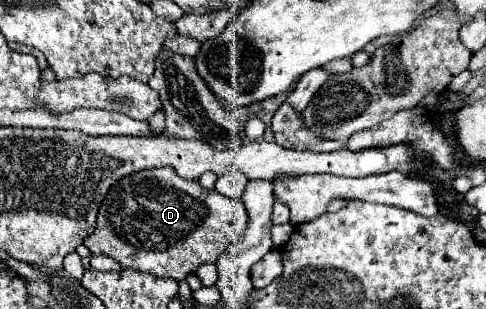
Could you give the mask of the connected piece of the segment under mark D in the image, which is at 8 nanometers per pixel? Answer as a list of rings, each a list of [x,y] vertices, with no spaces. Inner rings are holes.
[[[150,168],[140,170],[130,176],[124,176],[110,188],[100,210],[98,222],[92,236],[86,238],[84,246],[92,254],[104,254],[118,260],[126,268],[134,268],[140,272],[152,272],[160,278],[176,278],[184,280],[190,272],[194,272],[204,262],[216,262],[230,244],[238,244],[246,230],[246,206],[242,200],[232,200],[216,190],[202,188],[196,180],[180,178],[174,168]]]

